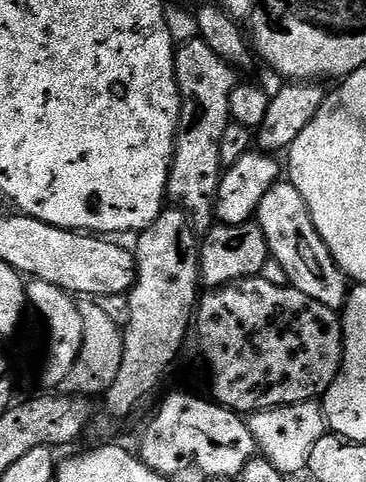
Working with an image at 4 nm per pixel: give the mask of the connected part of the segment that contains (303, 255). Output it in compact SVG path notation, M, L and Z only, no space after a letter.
M289 182L273 185L269 194L261 198L257 222L265 234L270 259L277 261L285 270L288 285L301 290L301 294L309 294L309 298L325 306L342 309L349 295L349 281L337 266L329 246L325 246L321 234L317 234L317 226L313 226L309 206L305 206L301 190Z

